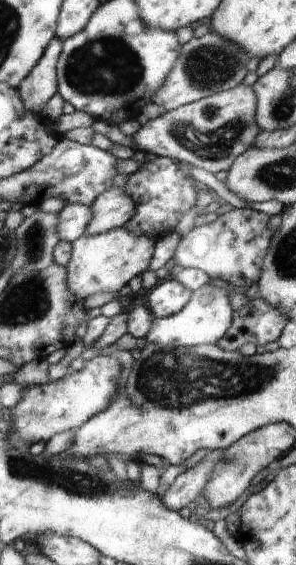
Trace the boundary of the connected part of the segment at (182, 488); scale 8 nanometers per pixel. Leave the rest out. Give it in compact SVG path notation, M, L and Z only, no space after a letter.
M212 450L195 467L179 474L162 496L163 504L169 510L178 512L192 503L193 499L203 493L212 468L215 468L222 456L223 450Z

